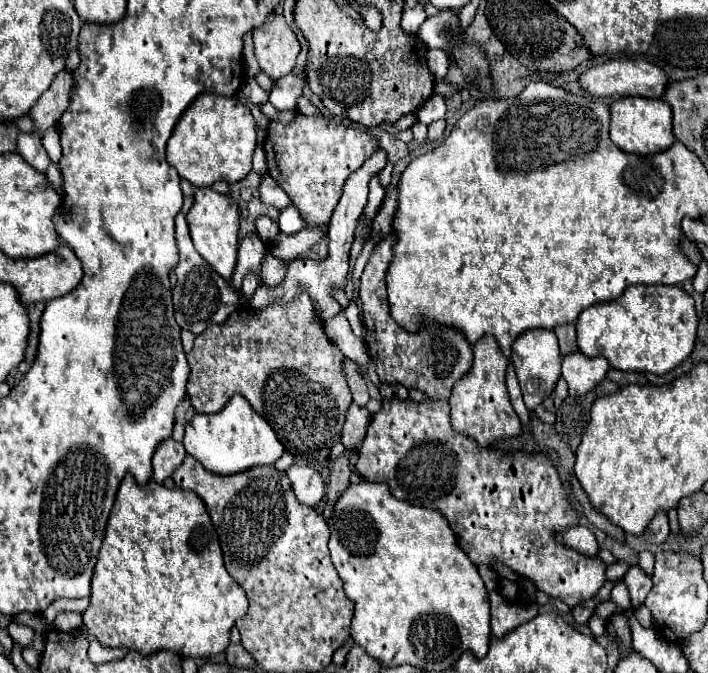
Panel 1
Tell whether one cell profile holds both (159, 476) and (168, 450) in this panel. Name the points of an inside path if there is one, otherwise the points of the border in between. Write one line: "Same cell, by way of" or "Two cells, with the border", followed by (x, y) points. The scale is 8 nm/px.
Same cell, by way of (158, 461)

